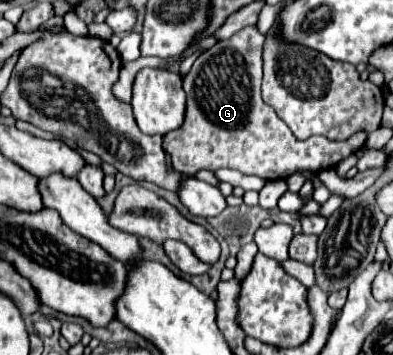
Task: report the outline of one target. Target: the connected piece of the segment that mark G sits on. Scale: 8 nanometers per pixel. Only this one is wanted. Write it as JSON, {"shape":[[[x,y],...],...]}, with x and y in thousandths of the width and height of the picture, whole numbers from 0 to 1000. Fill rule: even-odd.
{"shape":[[[626,73],[626,79],[616,79],[611,90],[601,90],[590,107],[570,113],[560,130],[539,130],[539,135],[529,135],[519,152],[509,152],[509,158],[499,163],[494,186],[483,192],[478,214],[468,220],[468,259],[473,259],[473,270],[478,270],[468,349],[463,349],[463,361],[448,361],[443,372],[427,372],[427,377],[417,383],[417,417],[422,417],[427,434],[438,439],[438,468],[443,468],[448,485],[463,485],[463,490],[473,490],[473,496],[494,496],[494,485],[504,485],[504,479],[514,479],[514,473],[539,479],[539,485],[545,485],[545,479],[560,479],[560,473],[590,473],[590,479],[606,479],[606,485],[616,485],[616,490],[651,490],[651,496],[662,496],[662,501],[672,501],[672,507],[707,507],[707,501],[723,501],[723,496],[748,490],[753,479],[814,485],[814,479],[830,479],[830,473],[850,473],[870,445],[880,445],[880,439],[901,434],[911,417],[921,417],[921,406],[931,400],[931,377],[926,377],[926,372],[911,372],[911,377],[891,383],[891,389],[875,394],[875,400],[845,400],[845,394],[835,394],[835,389],[824,389],[824,383],[794,383],[794,389],[784,389],[784,394],[753,394],[753,389],[748,389],[748,377],[738,372],[738,361],[733,361],[733,355],[702,327],[702,315],[697,315],[687,299],[677,299],[677,293],[667,287],[667,276],[662,276],[667,130],[672,130],[672,113],[677,113],[677,101],[656,85],[656,73]]]}

